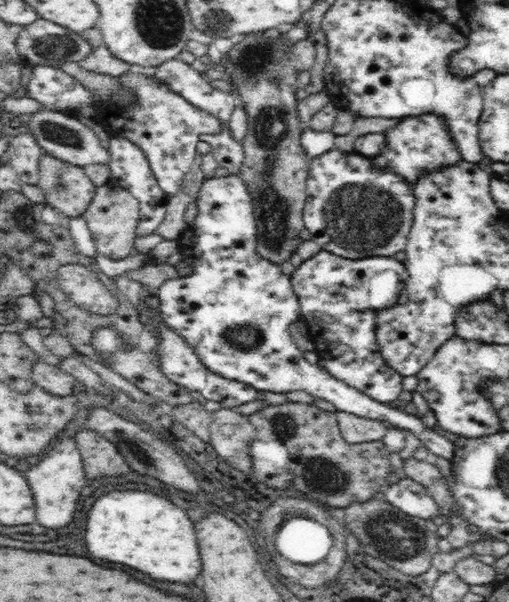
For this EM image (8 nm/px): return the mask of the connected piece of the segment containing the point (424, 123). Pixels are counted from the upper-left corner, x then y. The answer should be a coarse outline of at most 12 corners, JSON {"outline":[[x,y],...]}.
{"outline":[[435,113],[399,118],[375,166],[414,187],[462,159]]}

